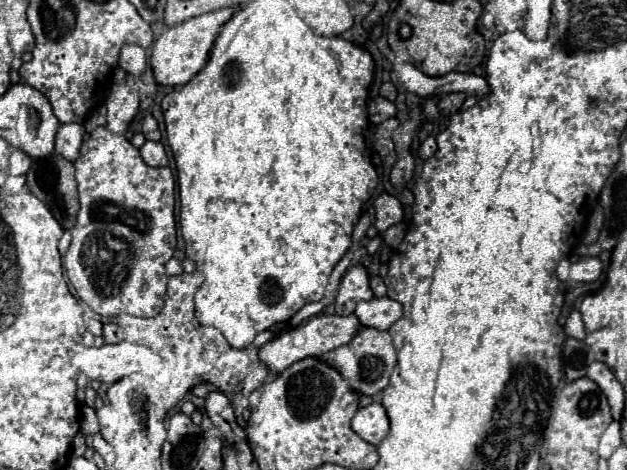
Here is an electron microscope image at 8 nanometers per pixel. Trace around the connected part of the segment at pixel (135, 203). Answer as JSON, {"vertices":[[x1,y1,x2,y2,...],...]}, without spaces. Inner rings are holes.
{"vertices":[[99,126,95,128,81,144,79,148,79,154,77,158,73,160,73,166,75,166,75,178,77,178,77,188,79,188,79,202,81,202,81,208,79,208,79,214,77,214,77,224,73,226,71,234,73,234,73,242,67,250,67,254,63,256,63,266,65,266,65,272,67,272,67,278,69,282,73,284,73,288,77,290,77,296,87,304,91,306,97,314,105,316,105,318,117,318,121,316,123,312,127,314,133,314,133,316,157,316,161,310,163,310,163,300,165,300,165,294,167,294,167,282,169,282,169,276,165,272,165,266,167,262,175,256,176,248,176,234,177,234,177,219,175,216,175,202,176,202,176,181,171,172,169,166,151,167,147,166,139,154,139,150,123,136,123,134,117,134,113,130,109,130,107,126],[143,280,149,282,147,290,143,290]]}

